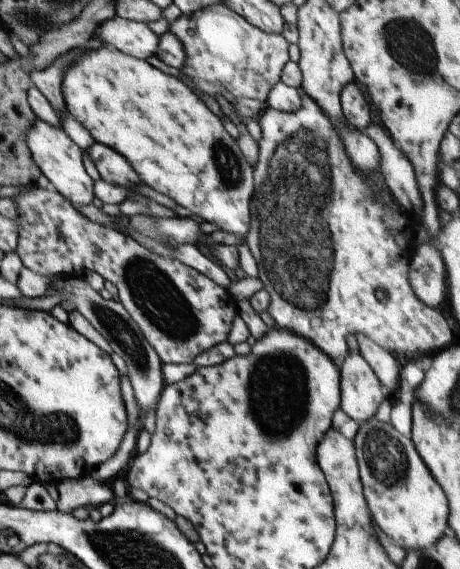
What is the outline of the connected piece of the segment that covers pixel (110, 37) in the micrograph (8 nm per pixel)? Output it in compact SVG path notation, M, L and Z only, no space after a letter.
M118 16L103 22L94 34L102 44L139 59L155 55L159 45L159 36L150 30L146 23Z

